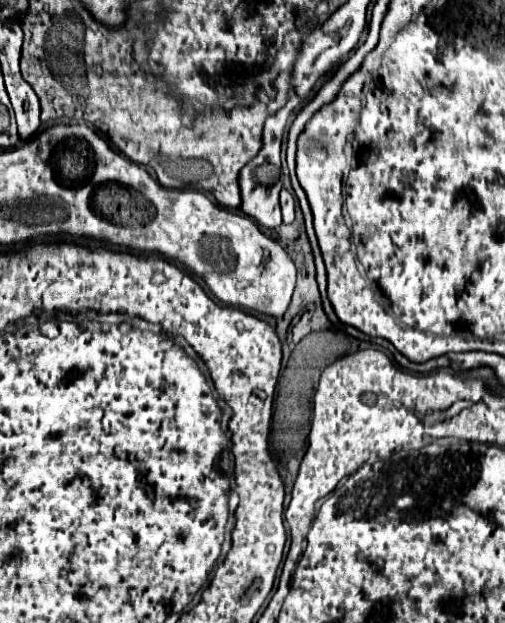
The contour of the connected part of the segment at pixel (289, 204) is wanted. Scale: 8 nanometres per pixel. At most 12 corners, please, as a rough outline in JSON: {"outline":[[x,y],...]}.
{"outline":[[281,191],[283,223],[295,219],[295,199],[289,191]]}

